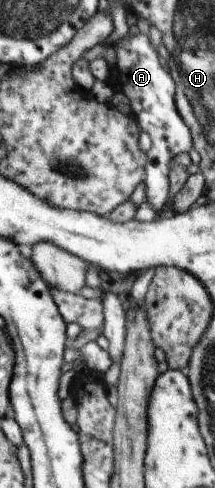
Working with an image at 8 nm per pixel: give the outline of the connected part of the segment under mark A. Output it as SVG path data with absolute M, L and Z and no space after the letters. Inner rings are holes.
M138 32L134 37L124 37L116 41L115 76L122 91L129 97L132 115L135 115L142 131L148 132L153 139L153 146L146 151L148 161L144 165L144 185L146 185L146 202L157 216L168 213L171 199L171 162L176 155L192 151L194 148L193 132L185 122L177 106L177 82L160 63L156 49L150 45L150 37Z

